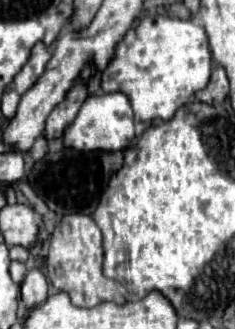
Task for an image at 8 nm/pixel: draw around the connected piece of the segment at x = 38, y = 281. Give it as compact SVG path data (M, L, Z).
M30 270L22 282L22 302L28 308L40 306L48 298L48 282L40 270Z

